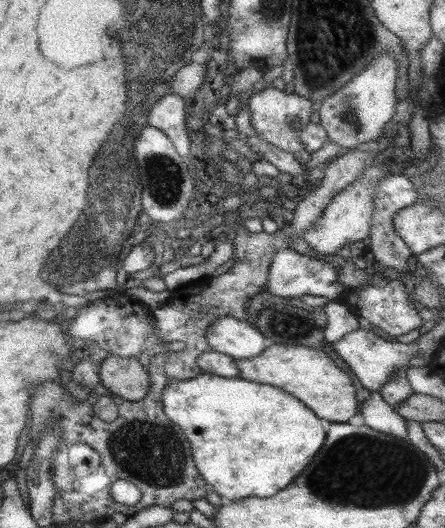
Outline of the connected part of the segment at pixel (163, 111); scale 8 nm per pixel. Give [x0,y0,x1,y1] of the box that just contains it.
[148,93,193,178]

